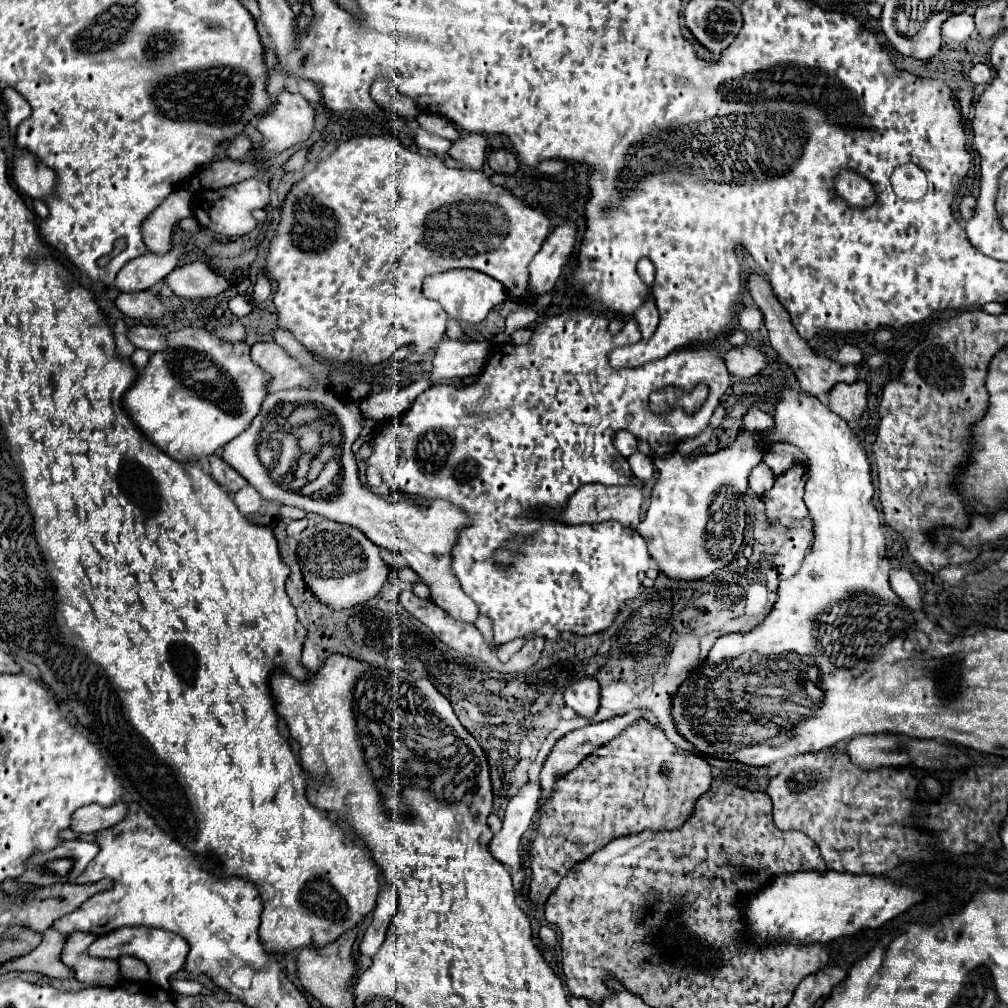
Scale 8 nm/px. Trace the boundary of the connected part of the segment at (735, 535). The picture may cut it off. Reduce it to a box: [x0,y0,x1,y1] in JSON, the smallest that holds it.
[636,432,762,580]

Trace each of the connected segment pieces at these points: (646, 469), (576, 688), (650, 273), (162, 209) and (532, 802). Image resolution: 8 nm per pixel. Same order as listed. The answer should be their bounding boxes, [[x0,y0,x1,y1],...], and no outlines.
[[628,452,654,482],[564,678,600,718],[637,258,655,287],[142,188,192,252],[490,782,540,868]]

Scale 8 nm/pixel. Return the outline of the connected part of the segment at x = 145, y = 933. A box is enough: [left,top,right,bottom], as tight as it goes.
[88,926,188,991]

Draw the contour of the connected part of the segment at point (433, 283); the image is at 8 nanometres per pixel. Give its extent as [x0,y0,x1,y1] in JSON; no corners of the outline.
[424,270,508,322]

